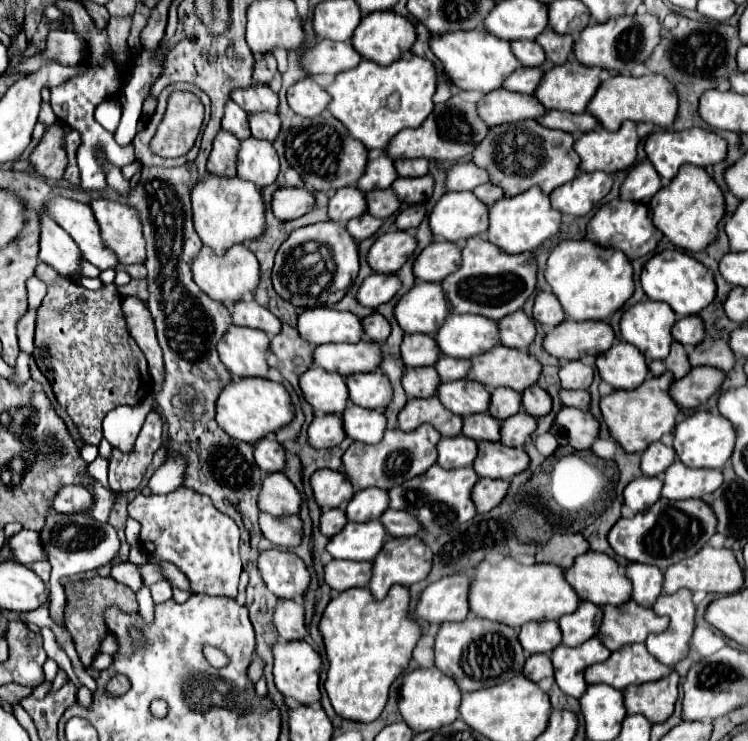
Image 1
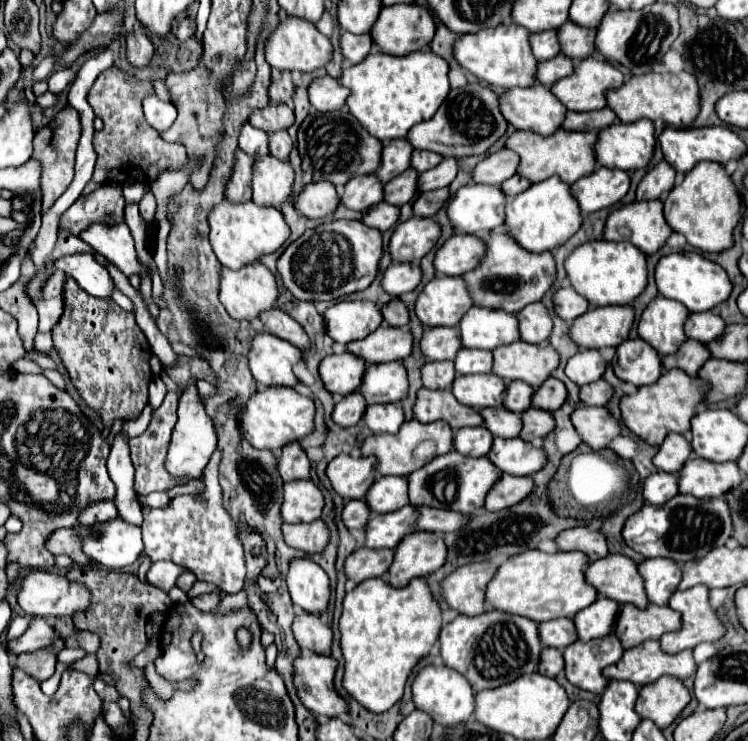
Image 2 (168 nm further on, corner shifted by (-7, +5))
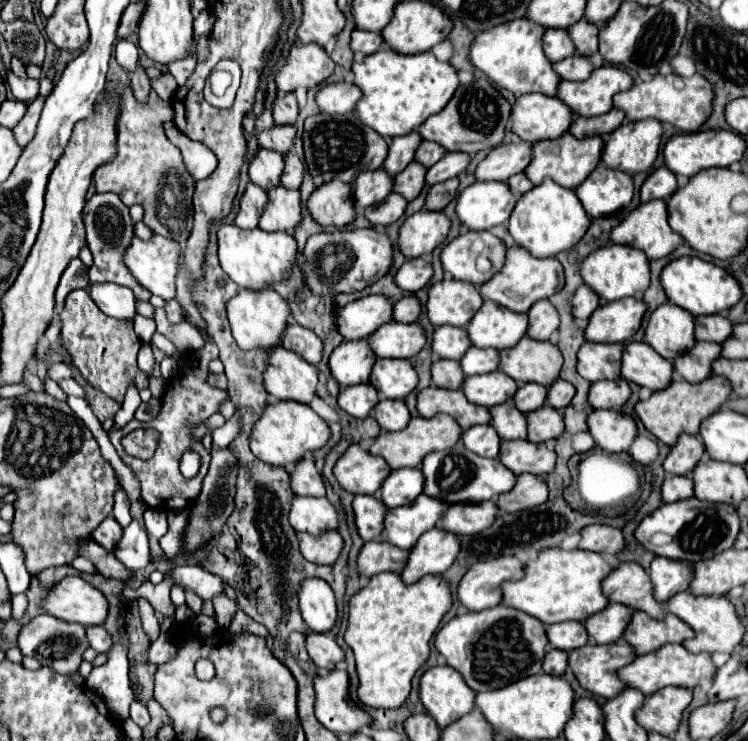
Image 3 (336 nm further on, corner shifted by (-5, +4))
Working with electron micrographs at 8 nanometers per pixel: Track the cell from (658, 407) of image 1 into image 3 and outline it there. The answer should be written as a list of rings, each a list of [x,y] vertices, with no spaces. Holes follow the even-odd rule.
[[[711,375],[709,379],[701,381],[701,383],[685,383],[685,379],[675,377],[671,381],[671,385],[667,389],[661,389],[657,393],[653,393],[647,401],[639,401],[635,405],[635,411],[639,415],[639,419],[643,421],[643,425],[665,445],[675,445],[681,433],[689,433],[689,435],[697,435],[699,433],[699,425],[703,419],[707,419],[709,415],[713,415],[727,399],[729,399],[731,391],[729,391],[729,381],[725,377],[717,377]]]

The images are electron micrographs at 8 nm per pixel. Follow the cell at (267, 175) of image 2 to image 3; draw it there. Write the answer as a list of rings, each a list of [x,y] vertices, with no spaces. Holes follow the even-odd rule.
[[[283,185],[269,191],[267,207],[261,215],[259,227],[263,231],[293,233],[301,223],[301,197],[299,191],[289,191]]]

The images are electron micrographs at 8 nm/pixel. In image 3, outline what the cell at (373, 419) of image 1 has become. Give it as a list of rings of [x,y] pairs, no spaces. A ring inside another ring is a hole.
[[[383,399],[375,405],[373,417],[377,419],[381,429],[385,429],[385,431],[403,431],[403,427],[409,425],[411,413],[409,413],[405,401]]]

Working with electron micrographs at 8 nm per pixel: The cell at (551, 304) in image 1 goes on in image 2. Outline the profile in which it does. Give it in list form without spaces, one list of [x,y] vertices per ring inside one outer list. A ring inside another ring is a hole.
[[[559,288],[553,296],[553,306],[555,306],[555,314],[561,320],[571,322],[589,308],[589,302],[583,296],[579,296],[573,288]]]

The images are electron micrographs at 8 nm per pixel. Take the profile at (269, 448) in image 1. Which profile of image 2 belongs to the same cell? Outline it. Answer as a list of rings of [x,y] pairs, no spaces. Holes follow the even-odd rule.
[[[289,442],[281,448],[281,456],[277,458],[277,472],[281,474],[283,482],[309,478],[309,468],[309,458],[297,442]]]

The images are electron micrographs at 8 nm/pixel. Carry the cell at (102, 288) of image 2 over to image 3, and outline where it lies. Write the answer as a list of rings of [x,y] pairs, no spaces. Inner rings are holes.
[[[103,283],[103,285],[91,285],[89,295],[95,301],[95,305],[109,317],[113,319],[125,319],[133,321],[137,311],[135,311],[135,301],[133,301],[133,291],[115,283]]]

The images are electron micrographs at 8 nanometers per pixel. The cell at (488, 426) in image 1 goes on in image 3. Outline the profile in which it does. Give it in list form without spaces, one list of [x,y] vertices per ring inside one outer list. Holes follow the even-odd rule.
[[[513,401],[491,407],[491,415],[493,427],[497,429],[501,439],[527,439],[527,419],[521,411],[517,411]]]

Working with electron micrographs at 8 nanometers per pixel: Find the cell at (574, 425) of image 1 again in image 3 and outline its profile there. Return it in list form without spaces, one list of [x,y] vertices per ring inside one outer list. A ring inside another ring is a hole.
[[[593,411],[587,425],[597,441],[597,447],[609,453],[629,451],[637,437],[635,421],[621,411]]]

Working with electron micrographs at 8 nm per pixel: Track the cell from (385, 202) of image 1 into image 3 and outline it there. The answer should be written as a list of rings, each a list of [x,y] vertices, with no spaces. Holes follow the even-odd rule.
[[[417,161],[409,163],[409,167],[405,167],[401,173],[395,175],[393,191],[403,195],[407,201],[413,201],[425,185],[425,173],[427,173],[427,167],[421,167],[421,163]]]

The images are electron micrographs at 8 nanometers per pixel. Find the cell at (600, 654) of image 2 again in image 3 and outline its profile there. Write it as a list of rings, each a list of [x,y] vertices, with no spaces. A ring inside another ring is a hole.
[[[619,639],[615,643],[607,643],[607,645],[597,645],[597,643],[589,643],[585,647],[579,647],[575,651],[569,651],[569,667],[571,671],[575,673],[577,681],[581,687],[585,687],[587,691],[595,693],[595,695],[601,695],[605,699],[613,699],[617,697],[627,685],[617,677],[617,671],[625,665],[629,665],[633,659],[635,659],[635,651],[633,647],[625,641],[625,639]]]

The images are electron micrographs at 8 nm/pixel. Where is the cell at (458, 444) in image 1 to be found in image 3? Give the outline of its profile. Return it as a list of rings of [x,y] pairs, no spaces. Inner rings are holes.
[[[475,425],[463,431],[463,443],[467,449],[471,449],[481,457],[497,457],[501,437],[497,435],[493,425]]]

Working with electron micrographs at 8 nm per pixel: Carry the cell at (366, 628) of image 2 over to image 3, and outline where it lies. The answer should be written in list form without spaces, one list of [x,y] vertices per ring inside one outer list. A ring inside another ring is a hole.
[[[379,573],[371,577],[367,587],[355,593],[349,601],[349,627],[345,633],[345,643],[353,649],[359,673],[359,699],[369,707],[397,709],[405,703],[411,691],[411,679],[417,669],[429,659],[429,641],[435,635],[443,615],[451,609],[453,597],[449,581],[441,575],[423,577],[419,583],[405,585],[399,573]]]

